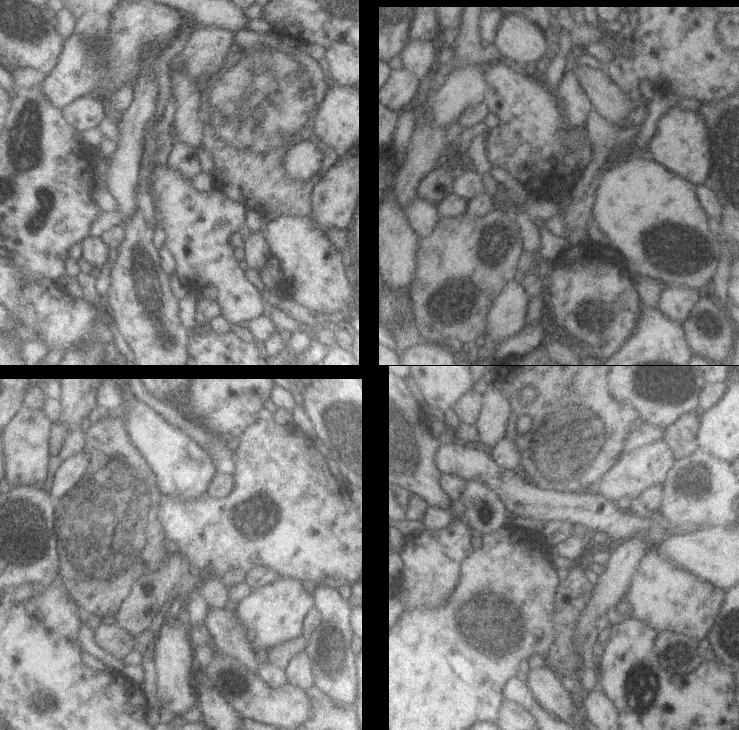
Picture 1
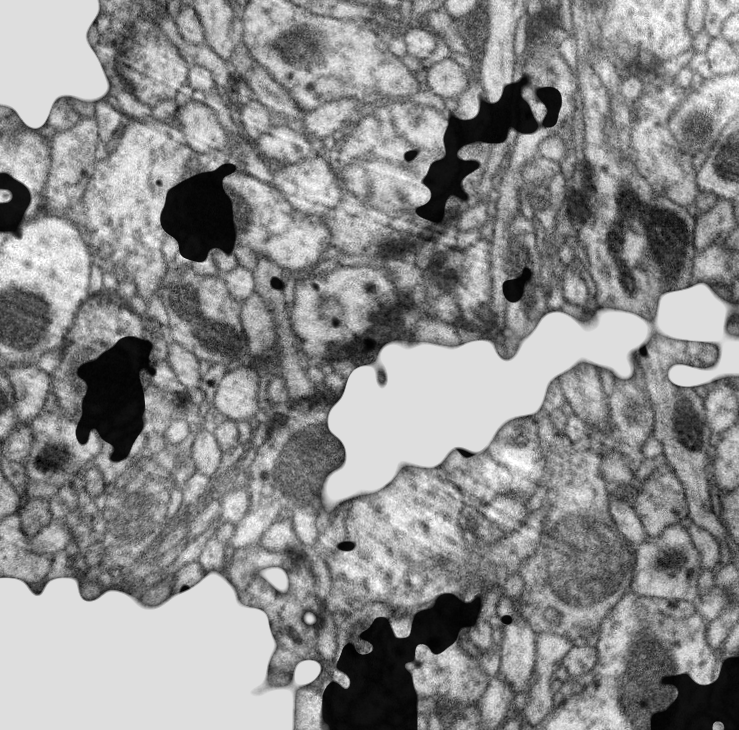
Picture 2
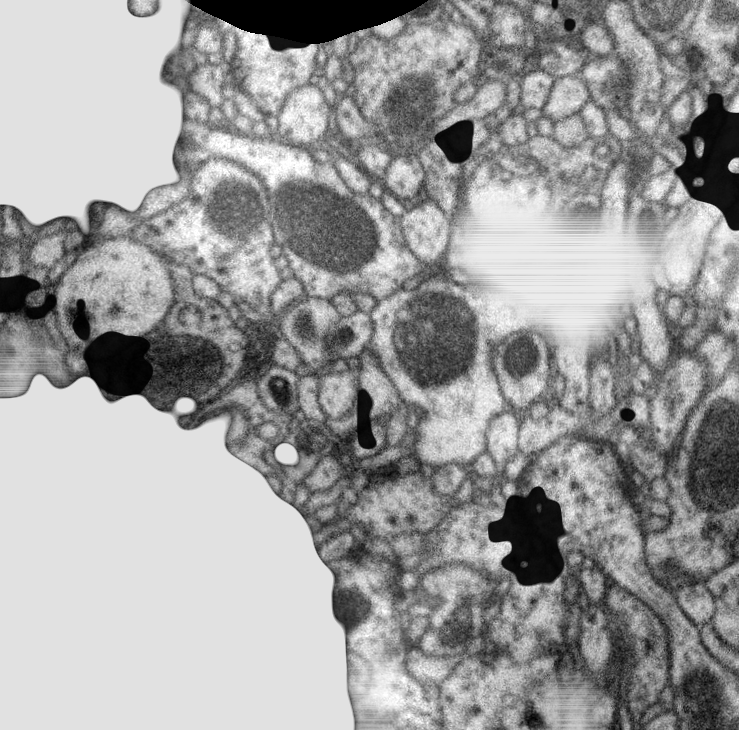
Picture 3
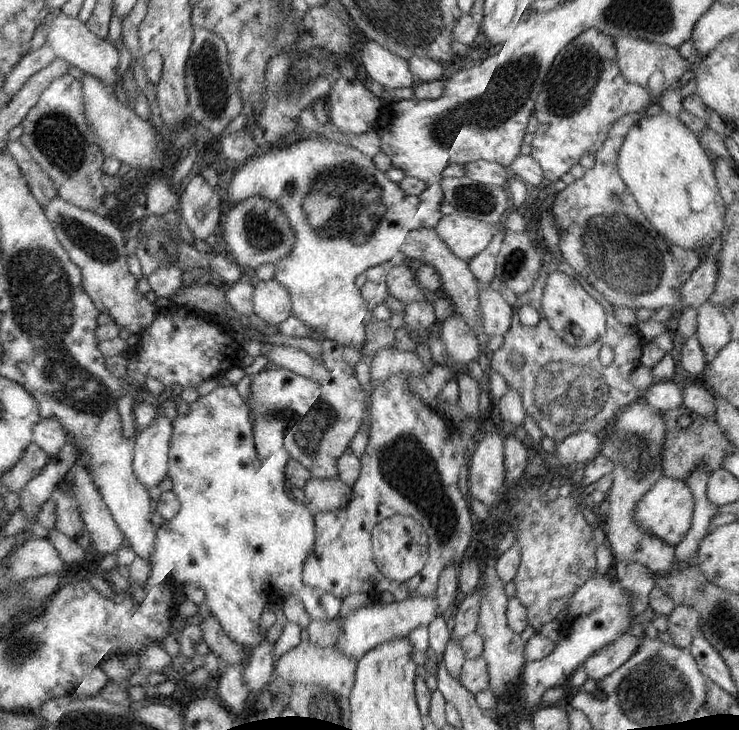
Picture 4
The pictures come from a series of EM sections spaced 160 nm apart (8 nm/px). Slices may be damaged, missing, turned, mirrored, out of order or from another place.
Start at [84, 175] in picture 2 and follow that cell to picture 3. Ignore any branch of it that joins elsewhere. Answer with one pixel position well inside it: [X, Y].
[160, 193]

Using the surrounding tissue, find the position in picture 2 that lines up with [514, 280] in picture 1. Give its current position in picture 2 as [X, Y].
[166, 329]

